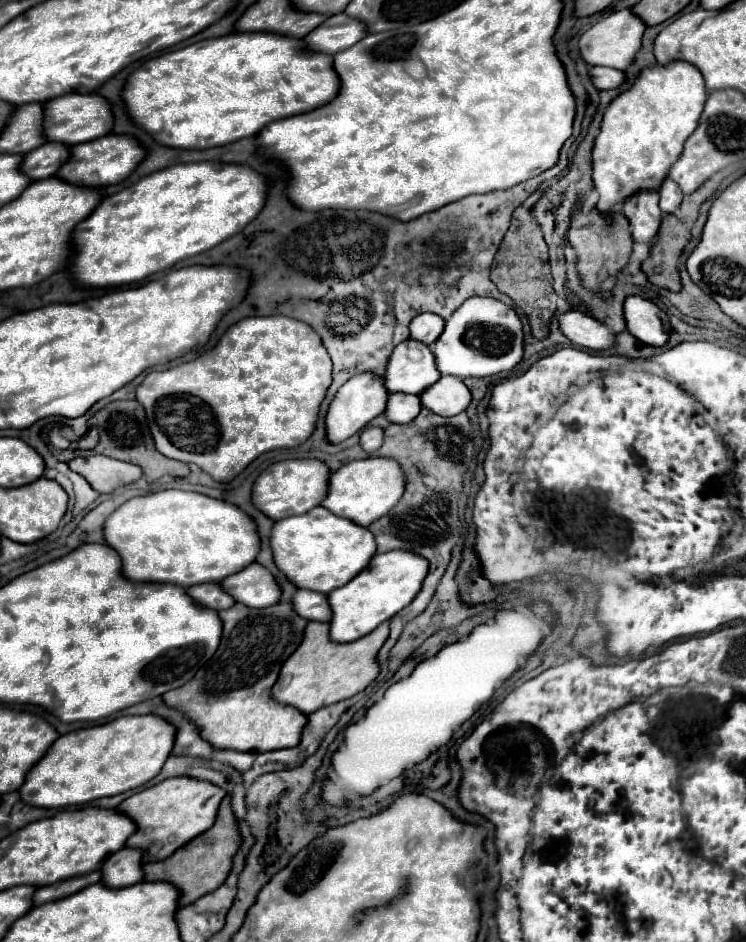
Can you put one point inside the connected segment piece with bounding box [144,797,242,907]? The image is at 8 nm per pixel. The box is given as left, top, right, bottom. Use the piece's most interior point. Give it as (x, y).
(202, 865)

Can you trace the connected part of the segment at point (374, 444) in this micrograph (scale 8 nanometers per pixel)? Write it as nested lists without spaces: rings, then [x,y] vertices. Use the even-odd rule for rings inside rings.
[[[366,427],[360,435],[360,445],[364,451],[372,453],[376,451],[384,441],[384,429],[382,427]]]

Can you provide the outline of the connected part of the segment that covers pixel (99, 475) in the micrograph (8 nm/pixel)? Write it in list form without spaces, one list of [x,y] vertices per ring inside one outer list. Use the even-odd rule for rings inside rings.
[[[104,455],[76,457],[68,463],[68,467],[80,473],[98,493],[110,493],[110,489],[114,491],[118,485],[132,483],[142,477],[142,469],[138,465],[116,461]]]

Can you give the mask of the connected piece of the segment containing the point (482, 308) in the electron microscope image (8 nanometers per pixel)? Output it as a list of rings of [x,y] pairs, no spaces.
[[[472,297],[464,301],[446,321],[444,333],[432,345],[436,367],[442,375],[488,377],[512,371],[524,357],[524,323],[506,303],[492,297]]]

